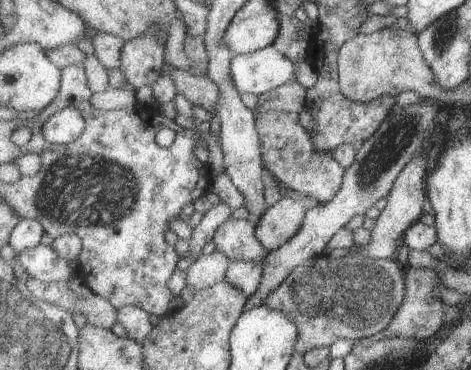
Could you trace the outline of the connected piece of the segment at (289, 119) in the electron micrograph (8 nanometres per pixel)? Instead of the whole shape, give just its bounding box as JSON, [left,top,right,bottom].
[256,111,345,204]

